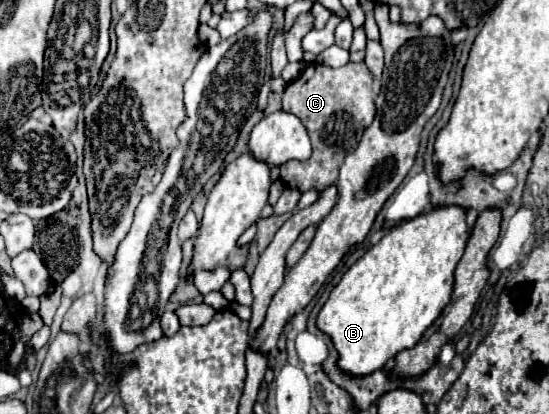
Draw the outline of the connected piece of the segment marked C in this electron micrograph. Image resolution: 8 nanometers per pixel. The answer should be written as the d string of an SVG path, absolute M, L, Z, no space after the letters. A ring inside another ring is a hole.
M311 62L299 80L287 84L283 92L283 110L295 114L307 128L311 138L313 154L309 160L289 160L281 166L281 182L299 192L311 188L325 190L335 184L339 176L339 166L343 158L353 152L361 140L363 130L375 118L375 94L373 94L373 76L367 70L365 62L353 64L347 62L341 68L329 68L319 62Z

